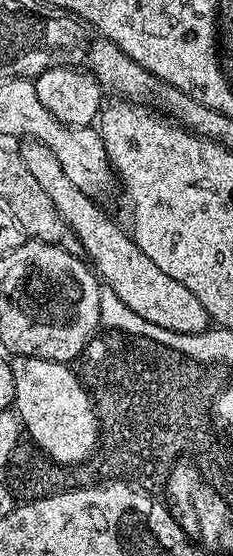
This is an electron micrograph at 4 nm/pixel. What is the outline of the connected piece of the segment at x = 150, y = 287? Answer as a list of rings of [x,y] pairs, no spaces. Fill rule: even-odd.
[[[22,139],[19,151],[23,162],[27,162],[27,170],[39,181],[39,187],[43,194],[55,202],[55,210],[67,222],[67,226],[75,234],[80,251],[87,257],[88,263],[95,269],[98,277],[103,281],[104,287],[115,290],[123,300],[124,305],[140,317],[146,319],[155,326],[161,326],[164,330],[177,331],[179,334],[199,335],[211,328],[211,321],[207,310],[203,310],[203,302],[183,286],[183,282],[175,282],[139,246],[135,246],[132,236],[124,227],[121,228],[101,209],[102,205],[93,200],[83,190],[79,190],[63,174],[63,166],[59,166],[59,158],[43,146],[38,140]]]

